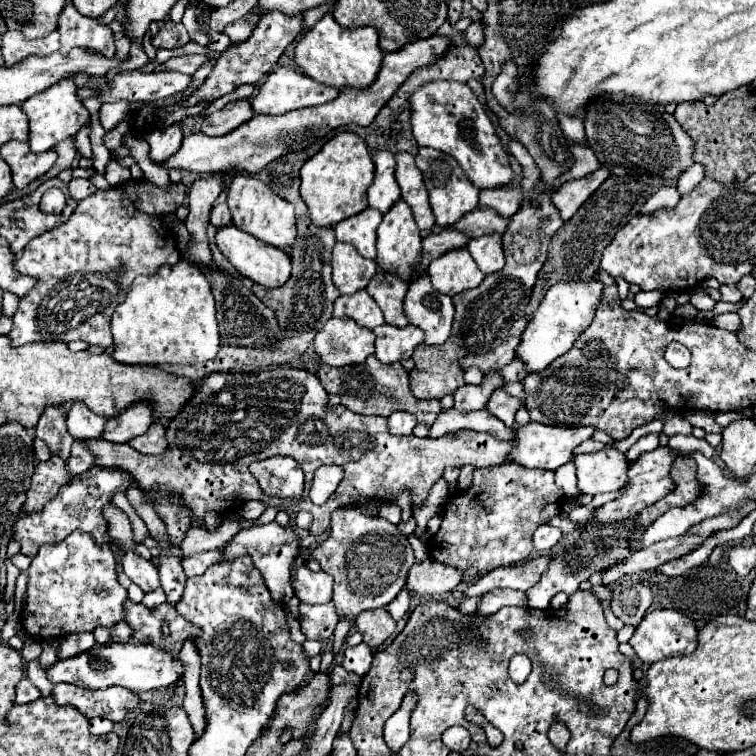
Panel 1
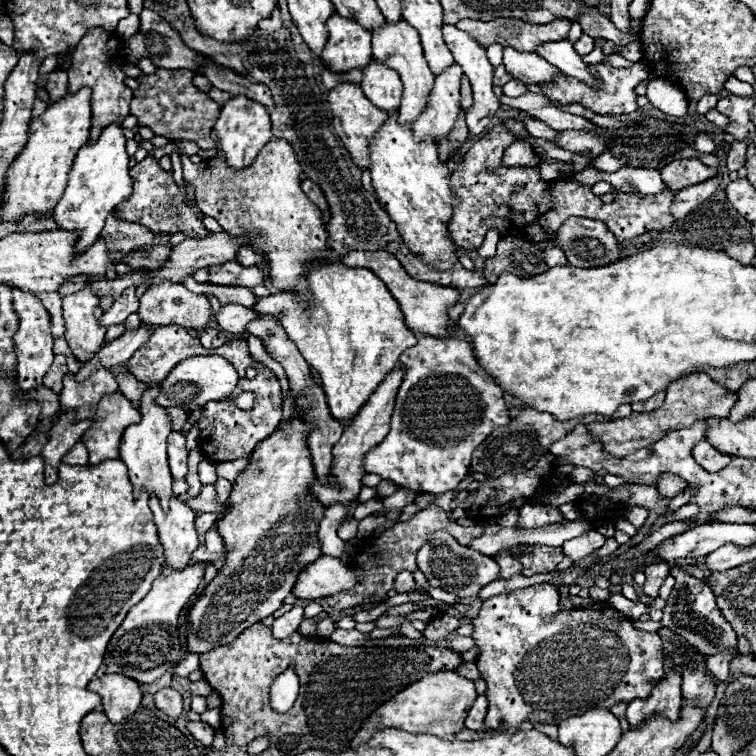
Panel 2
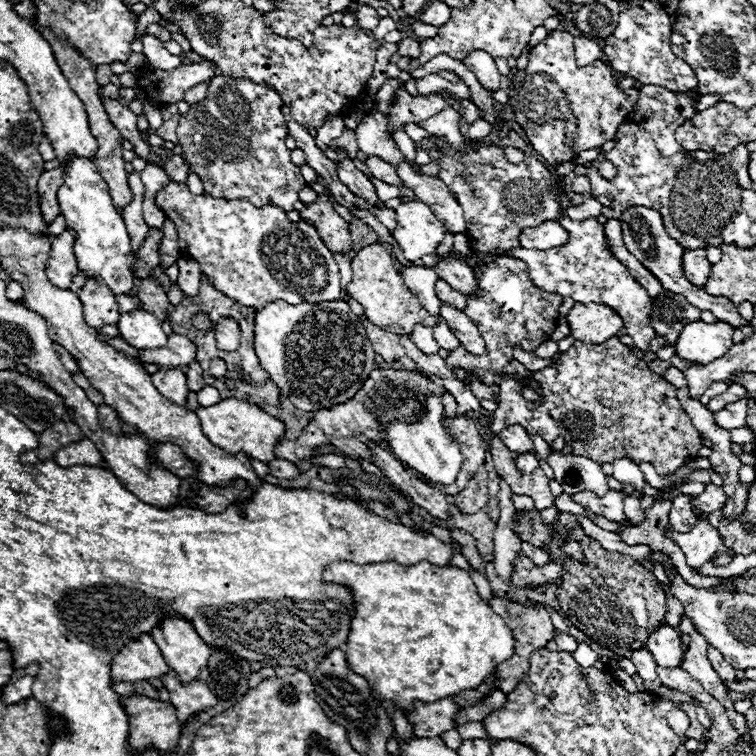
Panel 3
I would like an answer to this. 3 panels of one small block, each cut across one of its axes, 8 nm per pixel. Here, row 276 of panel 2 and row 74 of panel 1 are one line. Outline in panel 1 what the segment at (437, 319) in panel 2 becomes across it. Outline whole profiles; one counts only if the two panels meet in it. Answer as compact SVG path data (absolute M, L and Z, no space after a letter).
M438 34L430 36L428 40L416 40L416 44L406 44L404 48L400 48L400 52L388 52L384 56L384 64L382 64L380 76L376 78L376 84L372 84L372 88L366 88L364 92L340 92L338 98L328 104L292 110L282 116L256 114L246 124L238 126L232 134L224 134L216 138L206 136L202 132L192 132L184 136L180 150L172 158L168 158L162 164L162 168L168 168L168 170L180 168L194 174L228 174L228 172L258 174L266 168L266 164L290 152L308 148L310 144L324 138L334 128L340 128L352 122L360 126L370 126L376 114L382 110L382 106L406 82L406 78L418 68L424 68L436 62L440 56L444 56L444 52L450 50L450 46L452 46L452 40L448 40L448 36L438 36Z

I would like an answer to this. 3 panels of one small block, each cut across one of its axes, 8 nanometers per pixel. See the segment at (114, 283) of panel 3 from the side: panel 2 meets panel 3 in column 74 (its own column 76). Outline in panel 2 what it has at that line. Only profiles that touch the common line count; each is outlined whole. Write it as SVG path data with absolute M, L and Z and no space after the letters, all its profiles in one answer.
M112 124L104 128L100 134L98 142L86 144L80 148L70 174L68 174L68 184L66 190L54 208L54 220L62 230L70 230L78 234L76 242L76 252L84 252L88 244L94 244L98 234L104 228L104 220L108 218L110 212L116 210L118 204L128 200L132 194L132 184L130 184L130 166L128 166L130 156L126 154L126 138L122 136L122 126Z

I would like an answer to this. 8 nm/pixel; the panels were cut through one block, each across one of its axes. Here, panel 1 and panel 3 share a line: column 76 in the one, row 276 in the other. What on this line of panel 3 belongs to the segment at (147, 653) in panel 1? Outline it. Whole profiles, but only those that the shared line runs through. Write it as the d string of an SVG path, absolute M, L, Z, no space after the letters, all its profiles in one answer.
M632 206L628 208L624 214L622 214L622 220L620 220L622 228L624 228L624 244L628 244L628 250L660 280L660 284L670 290L670 292L676 292L676 294L682 294L688 298L688 302L700 310L710 310L716 318L724 320L724 322L730 322L732 326L742 326L742 324L748 324L746 320L740 318L740 314L736 312L736 306L730 302L730 300L724 300L724 298L714 298L710 296L704 288L700 286L694 286L692 282L688 282L688 278L684 276L684 266L682 266L682 256L684 256L684 248L680 244L676 244L676 240L672 240L666 230L664 230L664 224L660 220L660 214L658 212L652 212L650 208L644 208L644 206Z

